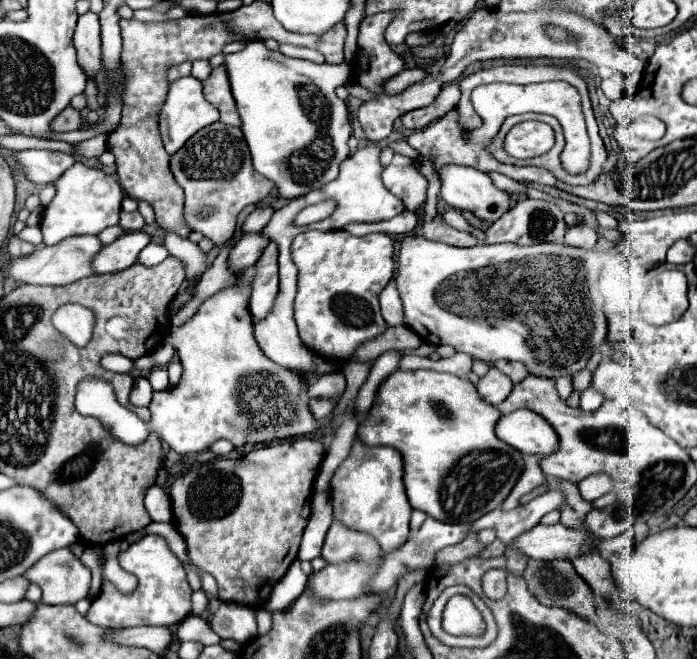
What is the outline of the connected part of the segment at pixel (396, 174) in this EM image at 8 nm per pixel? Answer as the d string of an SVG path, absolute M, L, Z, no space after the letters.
M395 154L395 162L383 170L383 184L403 200L407 210L419 212L419 206L425 202L427 180L413 162L407 162L401 154Z

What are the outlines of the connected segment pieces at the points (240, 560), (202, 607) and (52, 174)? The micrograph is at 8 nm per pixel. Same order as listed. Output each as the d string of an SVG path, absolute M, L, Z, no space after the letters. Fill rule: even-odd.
M297 438L257 448L241 458L217 458L211 464L191 468L173 480L169 494L173 502L175 526L187 542L191 562L217 580L219 600L249 606L261 606L267 600L273 584L283 578L291 562L297 558L301 534L309 522L315 472L319 472L323 458L325 448L319 440Z
M203 590L193 592L193 608L195 608L193 614L197 614L197 616L205 614L205 610L207 610L207 594Z
M21 150L13 154L25 178L33 184L51 184L73 166L73 156L51 150Z

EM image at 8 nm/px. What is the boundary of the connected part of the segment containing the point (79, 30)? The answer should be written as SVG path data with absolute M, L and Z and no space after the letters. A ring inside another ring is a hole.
M87 12L79 16L73 44L77 50L77 62L89 80L95 80L101 70L101 38L99 38L99 16Z

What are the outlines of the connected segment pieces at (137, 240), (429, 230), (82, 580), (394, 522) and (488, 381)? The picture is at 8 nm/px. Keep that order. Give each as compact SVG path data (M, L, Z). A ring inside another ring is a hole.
M129 232L121 234L115 242L105 244L95 258L91 260L91 268L95 274L107 274L107 272L119 272L135 264L137 254L149 244L151 238L145 232Z
M435 216L433 222L423 224L423 236L427 240L437 240L449 246L475 246L477 244L477 238L473 234L447 226L441 216Z
M59 548L49 552L47 556L43 556L35 566L31 566L25 572L29 582L35 582L41 586L43 590L43 604L75 604L79 600L83 600L89 592L89 584L91 584L91 572L79 562L79 558L71 552L71 548Z
M355 440L351 454L331 478L331 502L335 522L373 536L385 554L401 548L409 538L409 518L413 508L405 496L403 462L395 448L367 448Z
M491 368L491 370L479 380L479 384L477 384L479 396L481 396L487 404L491 404L491 406L501 404L501 402L509 396L511 388L513 388L513 382L511 382L507 376L503 376L497 368Z

